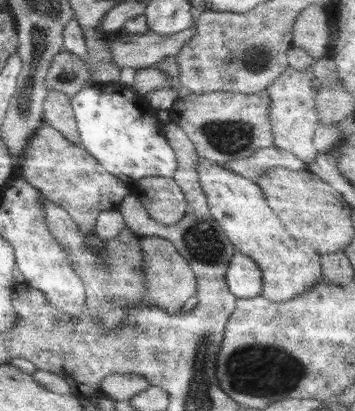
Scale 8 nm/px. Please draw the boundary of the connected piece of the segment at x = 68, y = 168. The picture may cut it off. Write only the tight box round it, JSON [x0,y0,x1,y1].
[19,122,130,234]

